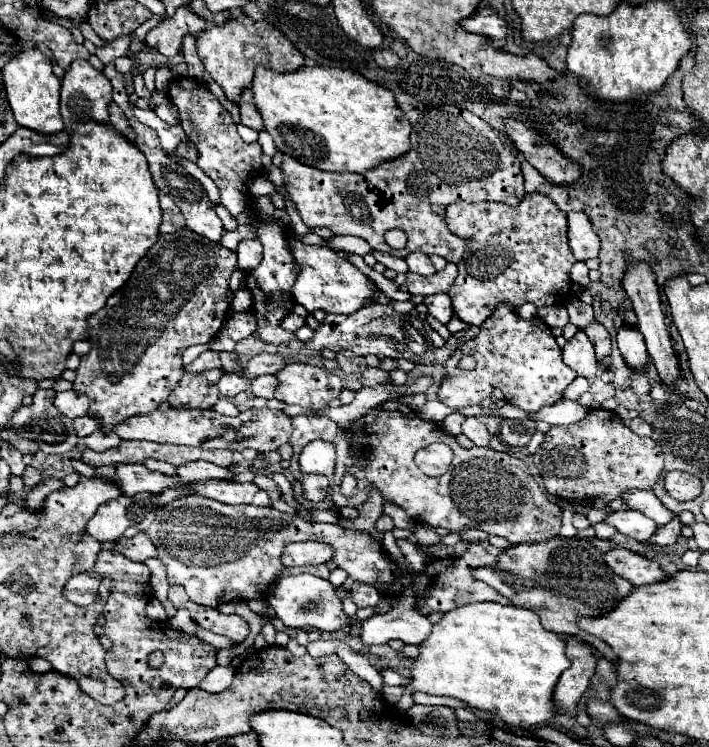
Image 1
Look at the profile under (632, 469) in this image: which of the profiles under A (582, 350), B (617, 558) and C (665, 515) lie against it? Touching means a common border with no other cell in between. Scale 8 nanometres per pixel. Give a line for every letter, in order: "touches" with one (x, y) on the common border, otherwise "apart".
A: apart
B: apart
C: touches (636, 488)

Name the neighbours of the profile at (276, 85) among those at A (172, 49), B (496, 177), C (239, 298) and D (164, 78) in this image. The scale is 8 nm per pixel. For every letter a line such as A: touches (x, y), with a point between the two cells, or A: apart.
A: apart
B: touches (364, 171)
C: apart
D: apart

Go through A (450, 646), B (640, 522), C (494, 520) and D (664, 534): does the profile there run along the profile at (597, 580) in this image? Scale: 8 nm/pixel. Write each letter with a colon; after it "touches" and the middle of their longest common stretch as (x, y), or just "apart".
A: touches (539, 618)
B: apart
C: touches (535, 542)
D: apart

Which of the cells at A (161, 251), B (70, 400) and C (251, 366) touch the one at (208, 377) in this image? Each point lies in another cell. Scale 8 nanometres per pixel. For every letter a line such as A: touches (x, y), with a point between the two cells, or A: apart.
A: touches (175, 386)
B: apart
C: apart

